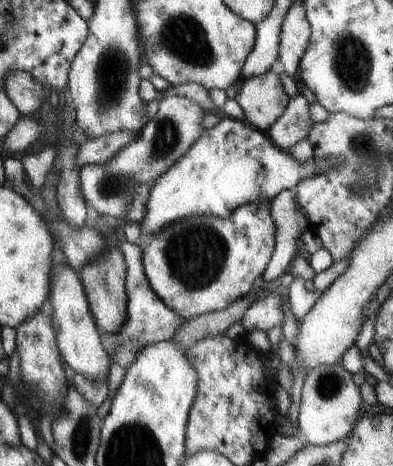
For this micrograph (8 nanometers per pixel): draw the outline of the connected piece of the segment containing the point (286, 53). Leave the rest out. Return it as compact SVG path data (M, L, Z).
M302 1L291 4L284 21L281 23L279 43L279 60L285 73L291 78L297 78L302 56L307 50L311 29L306 19L305 7Z

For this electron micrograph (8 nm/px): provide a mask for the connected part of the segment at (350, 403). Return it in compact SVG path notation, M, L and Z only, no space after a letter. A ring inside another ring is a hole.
M340 364L319 365L307 372L302 386L298 423L309 445L330 445L352 434L354 423L360 418L359 409L366 409L366 406L361 390L353 383L351 375Z

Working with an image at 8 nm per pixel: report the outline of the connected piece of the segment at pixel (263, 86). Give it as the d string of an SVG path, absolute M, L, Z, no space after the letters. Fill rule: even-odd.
M274 72L249 77L239 83L240 92L235 100L246 115L245 122L262 133L284 113L289 98L284 92L281 78Z

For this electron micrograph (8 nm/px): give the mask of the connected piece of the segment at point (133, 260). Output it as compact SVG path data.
M124 240L121 242L119 250L125 259L125 280L128 298L126 321L118 337L113 337L111 341L109 341L109 339L104 339L107 349L112 352L114 347L119 346L128 338L138 340L142 347L161 341L170 341L177 334L179 326L182 327L186 320L180 317L174 310L165 306L152 291L152 288L150 288L141 262L140 246Z

